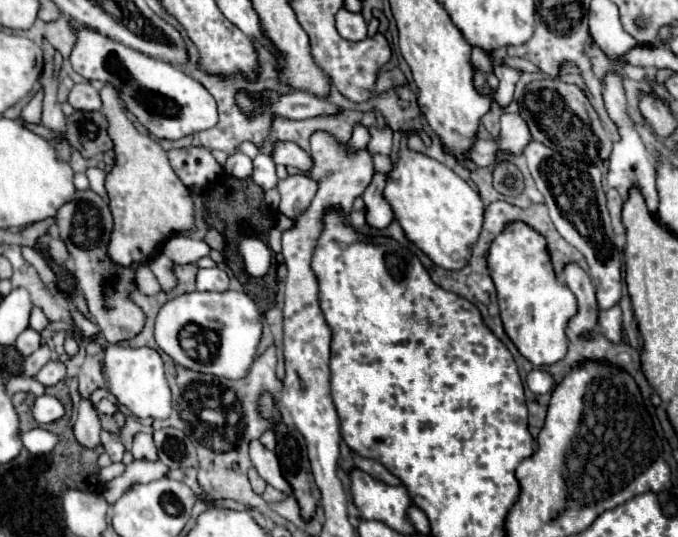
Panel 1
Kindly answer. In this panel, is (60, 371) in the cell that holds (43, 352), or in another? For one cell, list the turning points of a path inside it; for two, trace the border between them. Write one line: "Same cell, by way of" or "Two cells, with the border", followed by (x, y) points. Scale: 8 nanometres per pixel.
Two cells, with the border (33, 378), (48, 361), (55, 358)

